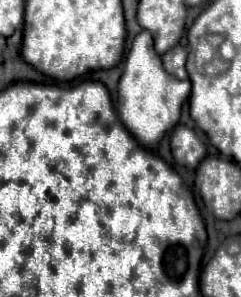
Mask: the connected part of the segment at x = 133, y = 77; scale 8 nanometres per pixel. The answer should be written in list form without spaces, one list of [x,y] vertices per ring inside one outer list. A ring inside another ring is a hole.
[[[142,30],[132,42],[132,48],[124,62],[122,78],[118,82],[118,116],[140,146],[156,150],[164,134],[178,124],[182,104],[190,96],[191,88],[190,80],[176,80],[176,76],[164,70],[162,58],[154,50],[152,34]]]

